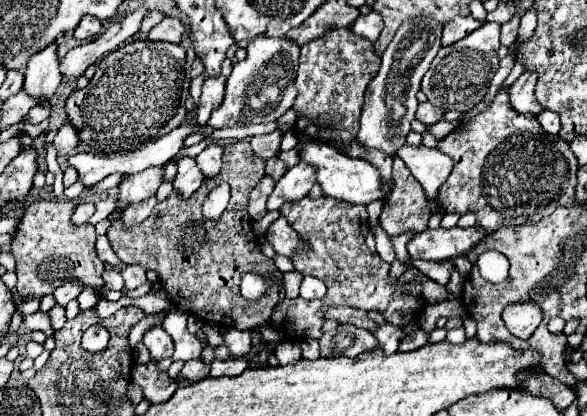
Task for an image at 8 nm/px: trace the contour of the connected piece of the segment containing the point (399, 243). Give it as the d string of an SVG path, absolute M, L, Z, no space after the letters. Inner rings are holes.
M409 230L409 232L405 232L405 234L399 234L399 236L393 236L393 250L395 250L395 254L397 254L397 258L399 260L409 260L409 254L407 254L407 244L409 244L409 238L413 238L415 236L415 232L413 230Z

